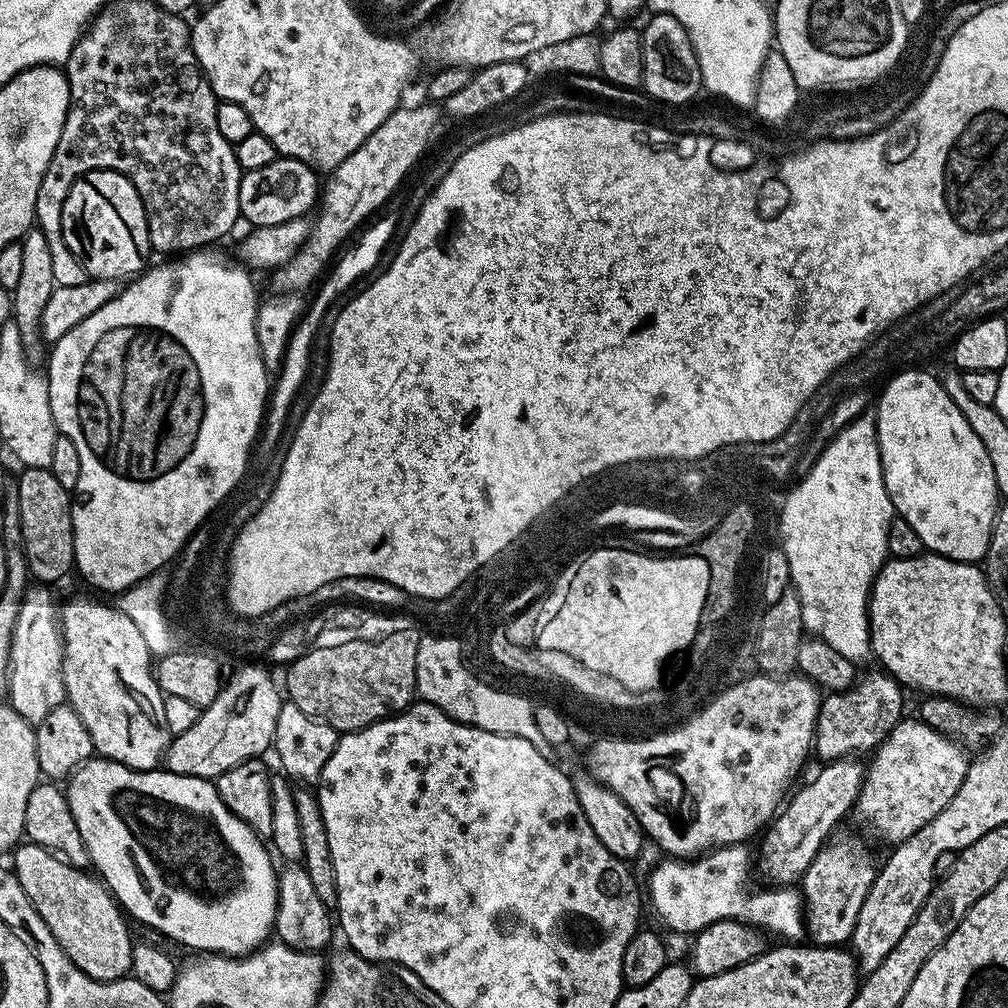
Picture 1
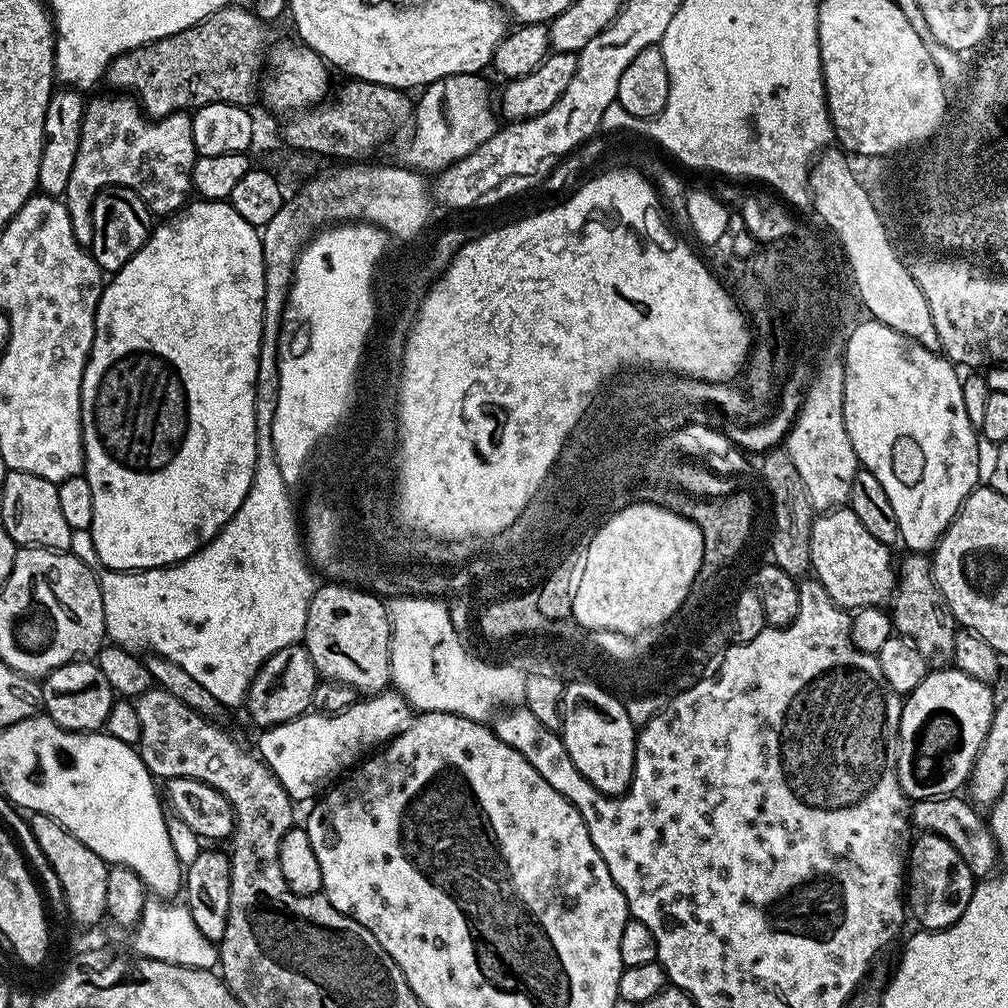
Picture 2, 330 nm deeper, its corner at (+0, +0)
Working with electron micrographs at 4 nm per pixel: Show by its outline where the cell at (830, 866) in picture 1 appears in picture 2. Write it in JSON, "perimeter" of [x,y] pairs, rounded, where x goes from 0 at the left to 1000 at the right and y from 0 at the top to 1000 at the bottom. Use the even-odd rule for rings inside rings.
{"perimeter":[[[945,788],[928,790],[922,794],[910,794],[904,799],[903,813],[910,822],[938,829],[950,843],[950,847],[954,847],[958,859],[962,859],[965,870],[983,870],[989,864],[992,843],[988,838],[988,832],[984,830],[984,824],[980,821],[979,813],[975,809],[971,810],[967,806],[969,803],[954,791],[955,789]]]}

